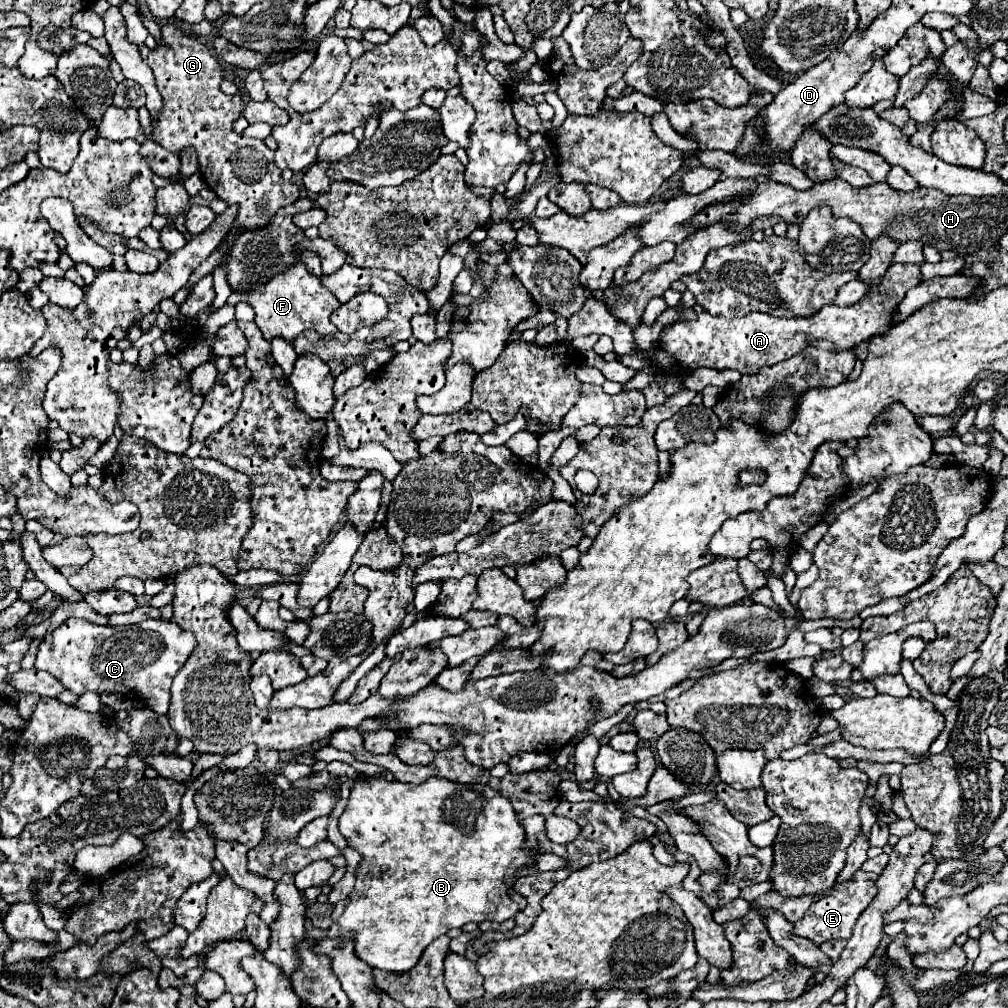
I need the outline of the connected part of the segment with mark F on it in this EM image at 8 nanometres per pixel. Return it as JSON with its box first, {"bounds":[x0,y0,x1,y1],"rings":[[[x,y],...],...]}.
{"bounds":[248,261,340,343],"rings":[[[302,261],[274,275],[272,281],[254,285],[248,293],[248,303],[254,307],[256,313],[254,323],[260,327],[264,339],[268,341],[274,337],[282,337],[290,343],[306,329],[314,329],[316,333],[328,337],[338,331],[336,325],[330,321],[330,315],[340,307],[340,303],[336,301],[336,297],[332,297],[332,293],[328,293],[328,289],[320,285],[318,277],[312,277],[312,273],[304,269]]]}

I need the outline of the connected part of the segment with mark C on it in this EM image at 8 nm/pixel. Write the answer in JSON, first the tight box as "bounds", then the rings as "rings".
{"bounds":[34,619,196,715],"rings":[[[72,619],[40,641],[34,667],[48,671],[64,685],[64,689],[76,695],[86,691],[118,693],[142,701],[158,715],[166,715],[172,679],[194,649],[196,639],[192,633],[186,633],[172,621],[150,619],[130,625],[128,629],[116,629],[110,625],[94,625],[84,619]]]}

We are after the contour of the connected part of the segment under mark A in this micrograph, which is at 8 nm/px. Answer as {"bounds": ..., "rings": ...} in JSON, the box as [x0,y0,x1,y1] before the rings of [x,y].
{"bounds":[660,263,920,375],"rings":[[[894,263],[888,267],[880,283],[870,287],[864,299],[860,299],[856,305],[826,305],[816,315],[804,319],[780,319],[764,313],[748,313],[740,319],[726,319],[712,317],[710,313],[696,313],[694,309],[680,309],[678,319],[672,325],[666,325],[660,335],[660,349],[666,351],[670,359],[678,361],[684,371],[710,367],[716,371],[734,369],[742,375],[754,375],[762,367],[772,367],[794,357],[816,339],[832,341],[838,351],[844,351],[876,335],[886,335],[894,325],[894,311],[898,303],[904,299],[906,291],[916,287],[920,281],[920,265]]]}

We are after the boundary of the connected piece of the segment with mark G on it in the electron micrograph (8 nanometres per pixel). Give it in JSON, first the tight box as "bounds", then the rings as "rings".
{"bounds":[140,23,300,247],"rings":[[[172,23],[162,27],[162,39],[164,45],[158,45],[156,49],[140,45],[140,53],[150,65],[164,101],[156,123],[152,123],[150,135],[170,153],[180,153],[184,147],[192,145],[198,151],[198,173],[206,187],[226,201],[226,205],[238,205],[236,221],[220,243],[222,247],[232,247],[240,233],[268,227],[278,209],[298,201],[300,189],[282,179],[282,171],[276,169],[274,163],[274,151],[270,151],[262,139],[244,137],[232,131],[234,119],[242,113],[242,101],[240,95],[224,95],[220,91],[224,67],[212,51],[200,43],[200,39],[182,33]]]}

